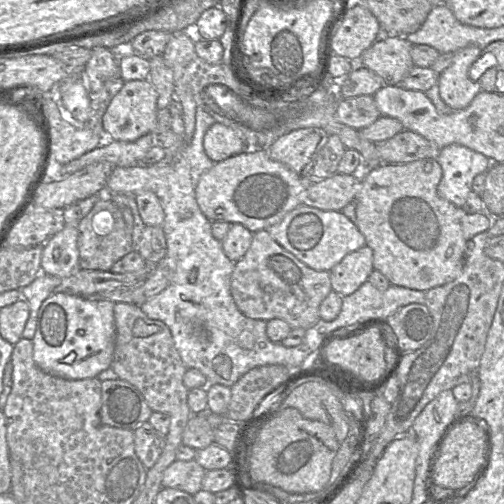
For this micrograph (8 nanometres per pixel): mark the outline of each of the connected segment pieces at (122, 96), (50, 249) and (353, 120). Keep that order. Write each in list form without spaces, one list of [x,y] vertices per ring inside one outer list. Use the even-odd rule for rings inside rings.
[[[149,79],[130,80],[122,83],[121,89],[110,101],[102,118],[103,128],[115,141],[135,141],[141,136],[154,132],[157,120],[158,93]]]
[[[60,225],[43,245],[41,272],[67,279],[80,270],[77,240],[77,226]]]
[[[360,95],[340,99],[336,116],[341,123],[360,130],[371,125],[382,115],[376,106],[373,96]]]

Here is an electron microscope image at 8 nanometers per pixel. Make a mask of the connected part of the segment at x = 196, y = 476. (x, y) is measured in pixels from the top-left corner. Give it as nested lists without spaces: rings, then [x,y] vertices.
[[[194,459],[175,460],[163,473],[162,486],[184,491],[190,495],[202,490],[206,470]]]

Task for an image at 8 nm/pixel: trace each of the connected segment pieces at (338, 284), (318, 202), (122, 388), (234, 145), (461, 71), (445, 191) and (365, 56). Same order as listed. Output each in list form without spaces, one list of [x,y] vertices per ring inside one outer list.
[[[365,245],[350,252],[329,271],[332,290],[340,296],[348,296],[368,281],[373,270],[370,247]]]
[[[336,173],[331,177],[313,180],[300,195],[300,204],[320,210],[341,211],[348,203],[355,201],[361,184],[360,175]]]
[[[116,379],[101,382],[101,421],[112,427],[135,430],[149,420],[152,409],[131,383]]]
[[[219,122],[208,128],[204,135],[203,146],[205,153],[214,163],[247,150],[245,142],[238,133]]]
[[[470,45],[454,52],[451,65],[438,76],[440,97],[452,110],[466,108],[482,91],[479,83],[469,77],[470,68],[481,51]]]
[[[450,144],[440,149],[436,161],[442,168],[438,195],[462,207],[472,191],[474,178],[490,168],[485,155],[460,144]]]
[[[381,36],[362,54],[356,65],[362,65],[372,70],[382,78],[385,85],[399,85],[414,67],[410,54],[412,45],[406,37]]]

